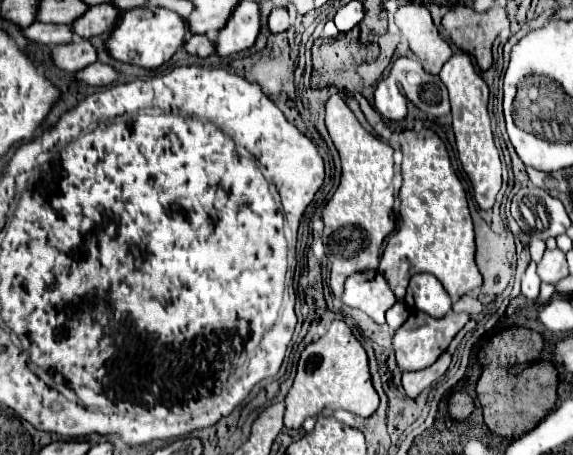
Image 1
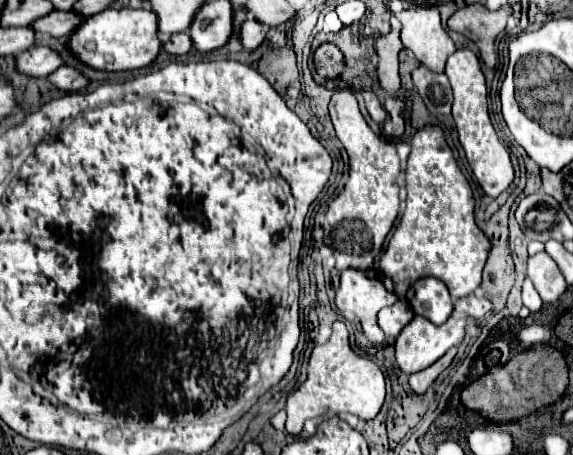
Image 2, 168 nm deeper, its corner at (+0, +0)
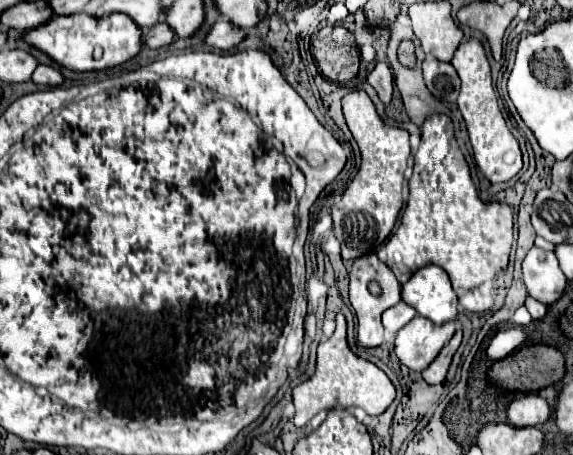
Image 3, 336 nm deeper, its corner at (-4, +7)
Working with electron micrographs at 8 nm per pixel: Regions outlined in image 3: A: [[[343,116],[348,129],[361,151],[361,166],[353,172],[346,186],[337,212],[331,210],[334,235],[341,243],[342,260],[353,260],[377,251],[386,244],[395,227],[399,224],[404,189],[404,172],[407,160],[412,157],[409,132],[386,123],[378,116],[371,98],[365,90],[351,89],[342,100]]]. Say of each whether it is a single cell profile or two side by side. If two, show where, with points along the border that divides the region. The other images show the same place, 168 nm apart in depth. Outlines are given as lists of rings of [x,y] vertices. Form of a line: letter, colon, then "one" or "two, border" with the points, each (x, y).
A: one

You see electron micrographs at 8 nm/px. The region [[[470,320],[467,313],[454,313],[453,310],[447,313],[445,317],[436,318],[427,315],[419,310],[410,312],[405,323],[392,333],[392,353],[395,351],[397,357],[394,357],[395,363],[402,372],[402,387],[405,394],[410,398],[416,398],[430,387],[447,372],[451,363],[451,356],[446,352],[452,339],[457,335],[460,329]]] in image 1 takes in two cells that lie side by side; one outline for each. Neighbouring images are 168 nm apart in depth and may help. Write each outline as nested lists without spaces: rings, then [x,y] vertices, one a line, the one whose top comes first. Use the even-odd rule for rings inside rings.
[[[419,310],[411,311],[405,323],[392,333],[393,344],[391,351],[392,353],[394,351],[397,353],[397,357],[394,357],[394,360],[400,371],[414,372],[431,366],[442,353],[446,352],[447,347],[449,347],[452,339],[457,335],[457,332],[469,320],[470,317],[467,313],[454,313],[453,310],[441,318],[431,317],[431,315],[427,315],[427,313]]]
[[[444,352],[437,358],[435,363],[432,363],[426,369],[414,372],[402,372],[402,387],[405,389],[405,394],[410,398],[416,398],[424,389],[438,382],[444,373],[447,372],[448,367],[450,367],[451,356],[449,353]]]

